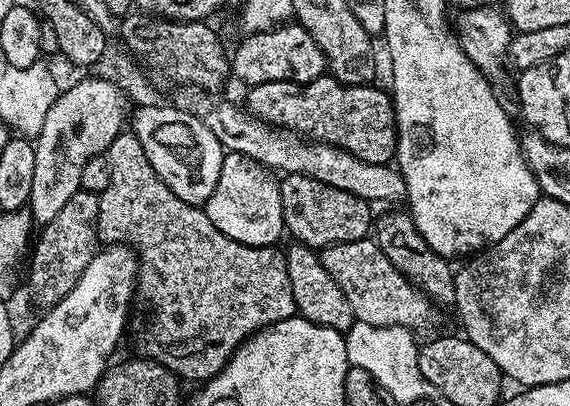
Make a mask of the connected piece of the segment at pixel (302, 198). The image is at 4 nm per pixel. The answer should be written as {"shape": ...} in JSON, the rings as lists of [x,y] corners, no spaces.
{"shape":[[[292,172],[281,177],[278,185],[280,190],[280,206],[282,207],[282,222],[287,233],[290,232],[294,235],[293,239],[299,244],[304,244],[308,248],[315,250],[321,250],[332,246],[333,244],[343,244],[344,242],[356,242],[357,240],[365,240],[371,235],[372,232],[372,220],[370,224],[370,208],[372,208],[371,201],[365,200],[364,198],[356,198],[356,194],[348,194],[348,190],[336,190],[336,186],[328,186],[324,182],[320,182],[316,178],[308,178],[304,174],[299,172]]]}

